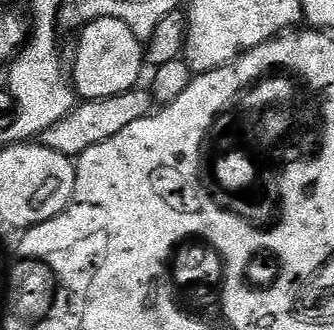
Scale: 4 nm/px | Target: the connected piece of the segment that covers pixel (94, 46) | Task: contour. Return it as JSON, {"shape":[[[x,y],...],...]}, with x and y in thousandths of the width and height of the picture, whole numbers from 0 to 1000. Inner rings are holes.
{"shape":[[[335,52],[281,58],[254,73],[231,109],[228,197],[216,206],[216,252],[249,303],[308,300],[347,282],[398,276],[416,261],[431,194],[431,130],[371,76]]]}

